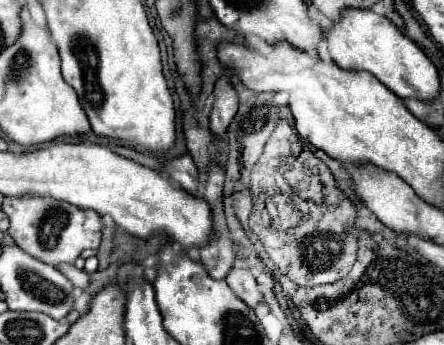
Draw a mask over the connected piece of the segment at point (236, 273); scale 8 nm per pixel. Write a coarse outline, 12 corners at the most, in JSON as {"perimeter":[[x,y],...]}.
{"perimeter":[[236,262],[226,282],[240,300],[254,308],[262,302],[258,284],[244,264]]}

